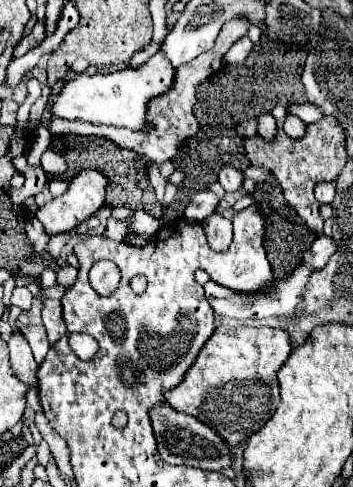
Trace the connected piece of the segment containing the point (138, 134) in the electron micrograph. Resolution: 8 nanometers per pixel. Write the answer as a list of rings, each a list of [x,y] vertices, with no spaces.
[[[232,19],[228,23],[224,23],[220,35],[216,37],[216,43],[214,43],[214,49],[206,51],[204,55],[200,55],[198,59],[182,65],[182,67],[176,67],[176,73],[174,73],[174,87],[170,87],[170,91],[166,91],[166,95],[158,95],[158,99],[150,101],[150,107],[146,109],[146,131],[130,131],[130,129],[122,129],[122,127],[108,127],[108,125],[98,125],[98,123],[84,123],[86,125],[86,133],[84,135],[96,135],[96,137],[108,137],[112,139],[118,147],[122,149],[132,149],[140,155],[146,155],[148,159],[152,159],[154,163],[164,163],[168,159],[172,159],[178,149],[192,137],[198,133],[198,121],[192,113],[192,107],[194,107],[194,101],[196,101],[196,87],[210,77],[212,69],[210,69],[210,63],[212,59],[220,59],[224,57],[224,53],[228,51],[228,47],[232,43],[236,43],[240,37],[246,35],[250,23],[248,21],[242,21],[242,19]]]

